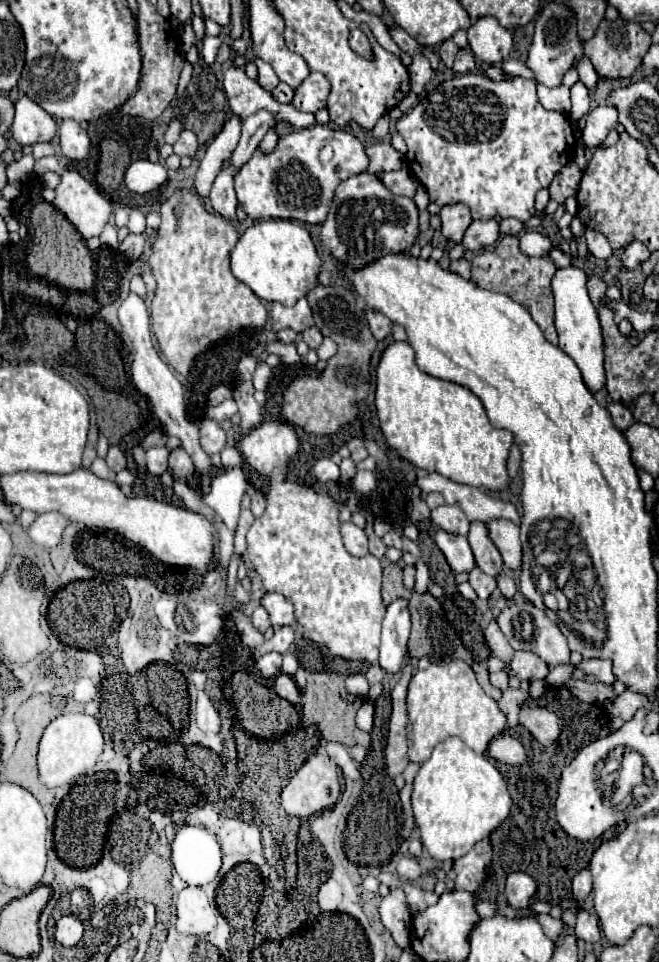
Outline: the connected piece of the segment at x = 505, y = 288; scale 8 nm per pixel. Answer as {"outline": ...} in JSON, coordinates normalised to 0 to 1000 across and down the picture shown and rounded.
{"outline":[[[783,245],[759,247],[753,252],[753,256],[725,262],[716,270],[716,293],[725,299],[771,306],[777,312],[798,318],[804,322],[810,335],[825,345],[829,353],[838,356],[838,358],[847,358],[844,343],[841,343],[841,308],[838,308],[838,299],[835,299],[841,283],[844,283],[844,279],[841,279],[838,268],[832,268],[832,266],[829,268],[795,266],[786,258],[786,247]]]}

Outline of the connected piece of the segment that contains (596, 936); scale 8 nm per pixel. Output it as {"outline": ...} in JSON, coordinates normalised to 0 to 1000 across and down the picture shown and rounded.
{"outline":[[[880,946],[877,948],[877,958],[874,958],[874,973],[886,979],[907,979],[914,975],[910,963],[907,963],[907,954],[892,948],[892,946]]]}

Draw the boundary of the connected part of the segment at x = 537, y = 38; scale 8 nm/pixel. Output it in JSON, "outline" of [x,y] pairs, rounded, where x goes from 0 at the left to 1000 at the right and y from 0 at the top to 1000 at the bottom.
{"outline":[[[832,4],[813,23],[798,69],[807,71],[807,75],[825,89],[850,89],[856,75],[871,71],[883,58],[883,44],[874,37],[874,17],[868,17],[868,10],[856,4]]]}

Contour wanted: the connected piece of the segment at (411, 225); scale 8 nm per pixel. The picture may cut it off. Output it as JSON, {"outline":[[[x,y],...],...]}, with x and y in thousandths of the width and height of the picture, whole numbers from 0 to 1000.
{"outline":[[[549,179],[516,191],[501,222],[486,239],[489,258],[516,277],[552,279],[589,264],[613,264],[631,254],[637,243],[634,216],[625,206],[595,202],[574,181]]]}

